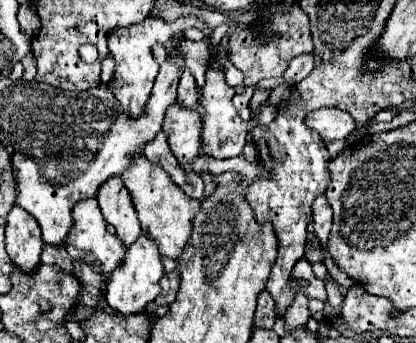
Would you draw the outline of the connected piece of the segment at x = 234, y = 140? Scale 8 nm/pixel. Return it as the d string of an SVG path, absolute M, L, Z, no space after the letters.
M222 25L218 29L214 29L210 43L212 43L212 61L210 67L206 71L206 85L202 87L202 105L206 109L206 119L202 119L202 143L206 147L206 155L214 157L214 159L228 159L228 157L238 157L242 153L242 147L246 143L246 131L252 129L252 123L246 123L240 119L238 111L232 105L232 97L234 97L234 87L230 87L224 79L224 69L218 67L218 49L220 49L220 41L228 31L228 25Z

